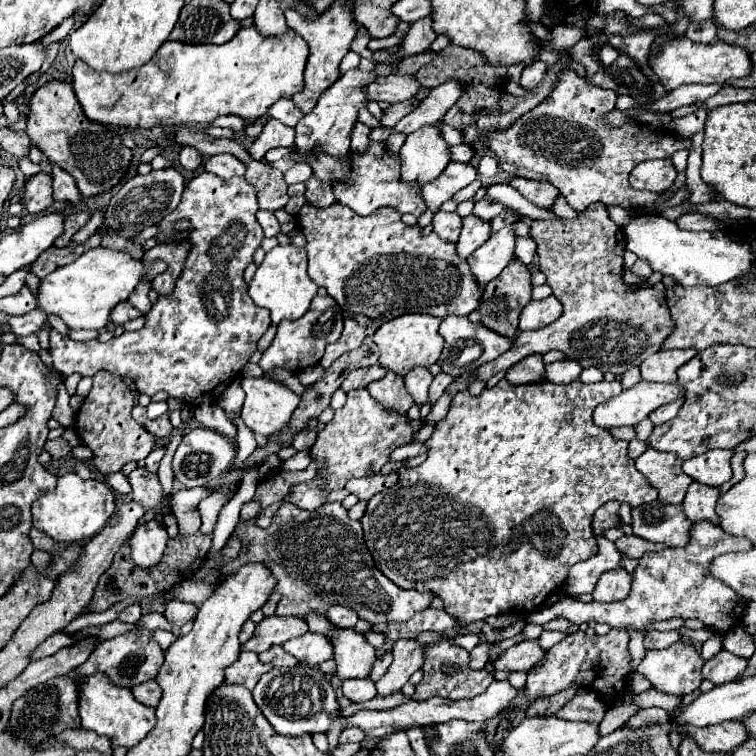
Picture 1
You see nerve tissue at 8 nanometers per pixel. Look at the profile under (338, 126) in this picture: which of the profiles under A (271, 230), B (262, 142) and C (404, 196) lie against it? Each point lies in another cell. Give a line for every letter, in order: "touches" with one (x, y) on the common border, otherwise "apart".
A: apart
B: touches (294, 137)
C: touches (319, 150)

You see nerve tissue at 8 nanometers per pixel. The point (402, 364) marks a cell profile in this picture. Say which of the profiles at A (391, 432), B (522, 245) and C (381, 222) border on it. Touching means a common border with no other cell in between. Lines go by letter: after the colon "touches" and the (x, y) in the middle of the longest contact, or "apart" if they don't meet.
A: apart
B: apart
C: touches (406, 314)

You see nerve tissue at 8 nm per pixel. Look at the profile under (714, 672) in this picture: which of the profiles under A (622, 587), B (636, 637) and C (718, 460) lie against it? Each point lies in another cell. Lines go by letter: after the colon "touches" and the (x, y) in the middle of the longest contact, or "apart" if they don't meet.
A: apart
B: apart
C: apart

